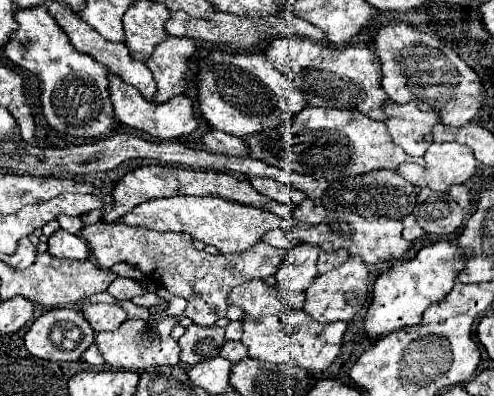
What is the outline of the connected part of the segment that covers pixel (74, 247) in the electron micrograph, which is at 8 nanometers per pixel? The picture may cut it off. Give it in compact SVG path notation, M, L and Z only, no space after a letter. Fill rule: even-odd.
M58 228L48 240L48 252L56 258L70 258L70 260L86 260L90 254L88 244L84 238L76 234L68 234L66 230Z

